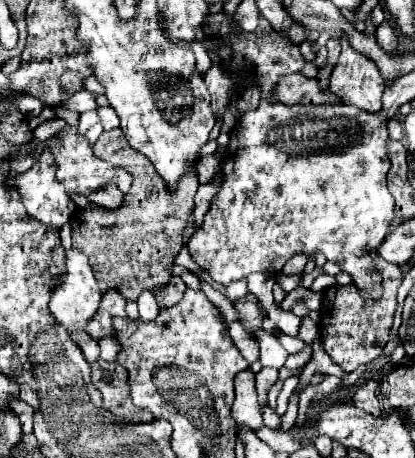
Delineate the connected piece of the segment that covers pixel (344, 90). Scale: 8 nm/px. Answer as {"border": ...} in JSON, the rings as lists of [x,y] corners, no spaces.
{"border":[[[342,36],[340,44],[342,52],[330,76],[330,90],[342,96],[344,104],[352,104],[366,112],[378,112],[384,92],[380,70],[370,58],[358,54],[350,46],[348,36]]]}

